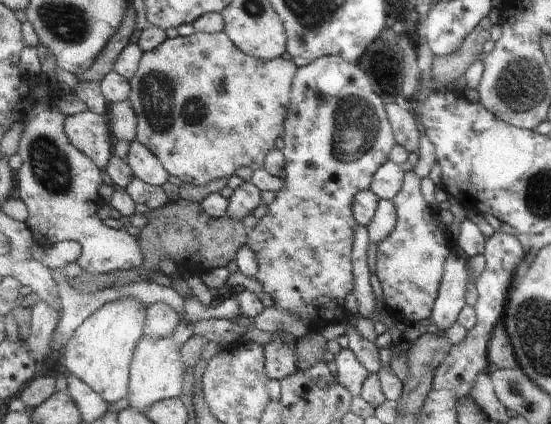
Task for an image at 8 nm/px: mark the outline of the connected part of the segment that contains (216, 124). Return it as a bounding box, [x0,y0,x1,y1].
[129,31,299,186]

